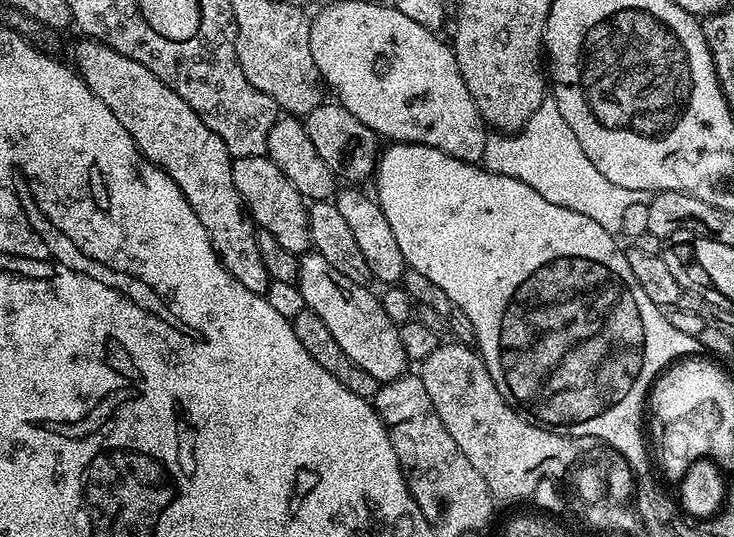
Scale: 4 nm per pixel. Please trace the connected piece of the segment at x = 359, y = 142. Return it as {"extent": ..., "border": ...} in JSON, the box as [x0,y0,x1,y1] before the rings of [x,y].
{"extent":[303,102,382,182],"border":[[[321,102],[317,108],[310,110],[310,114],[303,117],[306,126],[306,134],[310,134],[310,142],[314,142],[314,150],[326,166],[344,182],[360,182],[356,180],[373,179],[378,167],[380,153],[382,151],[381,137],[376,135],[370,126],[358,122],[350,110],[346,110],[338,102]]]}

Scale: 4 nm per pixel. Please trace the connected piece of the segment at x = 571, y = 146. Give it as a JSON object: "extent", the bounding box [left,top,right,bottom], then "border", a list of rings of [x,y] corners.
{"extent":[482,94,653,234],"border":[[[551,94],[545,95],[542,106],[530,114],[519,132],[489,131],[482,164],[494,174],[526,182],[530,190],[538,190],[538,194],[542,194],[546,202],[554,202],[554,206],[566,206],[566,210],[594,218],[602,230],[613,234],[622,233],[622,217],[628,207],[648,205],[653,198],[653,193],[646,188],[626,190],[626,186],[614,186],[610,178],[595,168],[594,162],[582,151],[578,138],[574,138],[574,130],[570,130],[566,118],[562,118],[562,110],[558,110],[558,102]]]}

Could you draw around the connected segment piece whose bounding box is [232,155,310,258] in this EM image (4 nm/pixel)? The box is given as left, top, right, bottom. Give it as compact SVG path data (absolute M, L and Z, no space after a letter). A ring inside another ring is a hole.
M267 155L235 157L232 161L232 177L238 194L248 207L252 223L259 231L274 234L274 239L298 258L309 251L309 209L298 190L294 188L294 184L278 170L278 166L268 159Z

